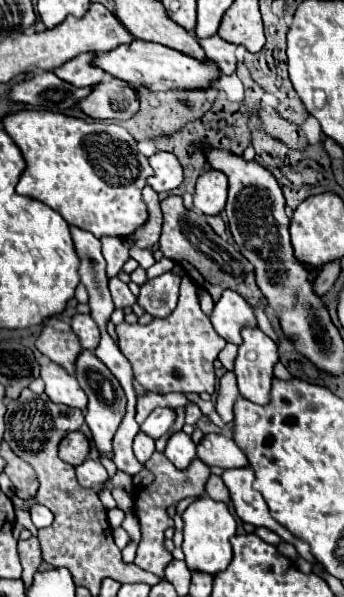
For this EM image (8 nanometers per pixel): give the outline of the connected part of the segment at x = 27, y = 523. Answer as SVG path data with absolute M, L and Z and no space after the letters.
M27 500L27 508L25 510L17 510L17 522L19 524L23 524L33 536L37 536L37 528L33 526L33 522L31 522L31 516L29 516L29 506L33 504L35 500Z

